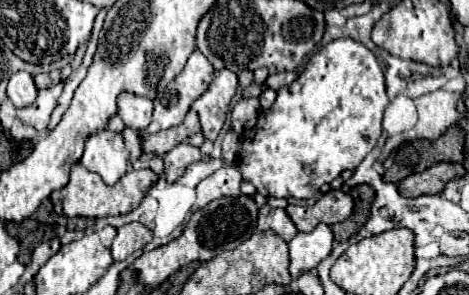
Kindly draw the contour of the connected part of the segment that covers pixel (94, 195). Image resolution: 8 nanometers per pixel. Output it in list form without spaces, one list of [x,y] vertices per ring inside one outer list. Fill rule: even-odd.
[[[79,161],[71,165],[71,179],[69,183],[59,189],[53,191],[51,201],[55,207],[55,213],[63,215],[63,217],[109,217],[109,215],[125,215],[129,211],[133,211],[143,193],[157,181],[157,175],[151,169],[139,169],[139,171],[127,171],[115,185],[105,185],[99,175],[87,171]]]

